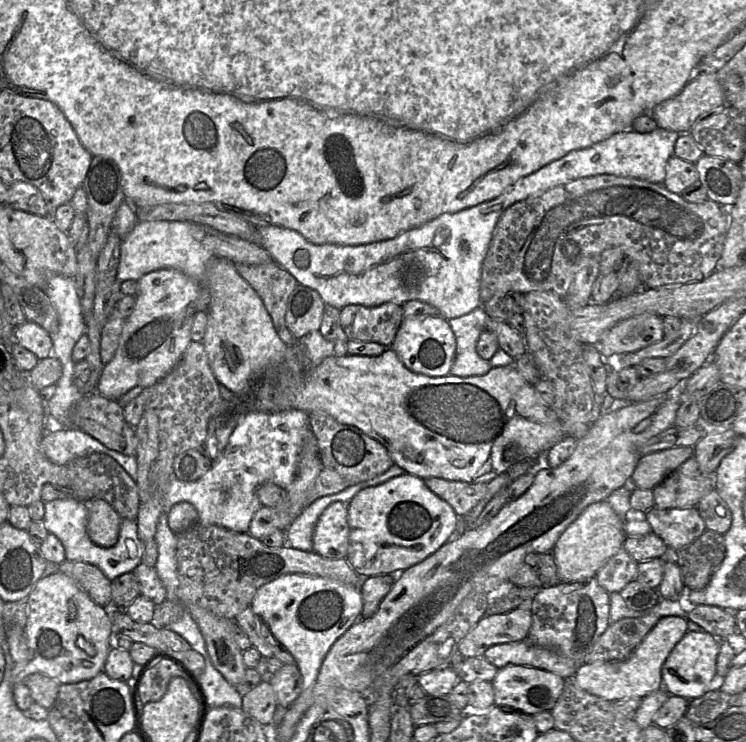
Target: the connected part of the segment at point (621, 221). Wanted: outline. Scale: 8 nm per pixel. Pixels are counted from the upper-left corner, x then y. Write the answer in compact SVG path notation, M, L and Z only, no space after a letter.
M608 174L580 178L565 185L547 190L538 196L532 196L525 200L518 201L504 211L494 228L492 240L482 264L480 299L482 303L485 303L496 294L504 294L510 291L523 294L531 291L553 291L564 298L576 273L588 260L591 258L600 258L604 250L612 247L620 248L624 256L636 261L640 281L645 288L654 289L665 285L682 285L691 282L699 282L707 278L716 269L717 261L723 251L729 224L730 214L728 208L708 199L699 203L687 202L679 194L669 191L663 184L656 184L638 178L620 177Z

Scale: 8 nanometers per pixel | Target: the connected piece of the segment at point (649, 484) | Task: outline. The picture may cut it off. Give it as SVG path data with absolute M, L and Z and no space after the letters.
M675 447L643 455L630 477L633 489L653 490L668 475L693 456L693 447Z

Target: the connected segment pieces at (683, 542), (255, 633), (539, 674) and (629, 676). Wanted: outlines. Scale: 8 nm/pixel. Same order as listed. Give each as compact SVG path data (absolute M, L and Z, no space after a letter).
M651 508L644 515L651 532L659 536L669 551L676 552L693 543L707 530L698 510L693 508Z
M251 608L239 613L234 621L263 657L276 658L284 664L295 663L293 655L281 646L267 624Z
M506 665L498 669L491 683L494 690L494 706L508 706L515 712L533 716L542 711L551 711L564 689L566 680L539 668Z
M679 616L661 617L628 659L620 662L584 663L579 666L572 681L588 693L607 701L629 698L643 699L662 688L661 669L663 663L675 645L686 634L687 621L687 618Z

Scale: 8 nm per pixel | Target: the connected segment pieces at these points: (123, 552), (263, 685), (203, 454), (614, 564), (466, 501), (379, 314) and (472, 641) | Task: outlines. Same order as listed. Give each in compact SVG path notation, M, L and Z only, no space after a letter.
M75 498L56 499L44 503L44 525L49 534L56 536L64 546L66 561L85 562L97 566L103 574L114 581L119 576L131 573L141 563L144 543L138 536L136 520L122 519L117 543L104 548L96 545L87 533L88 510Z
M261 682L242 697L241 709L262 725L272 722L278 707L275 692L269 682Z
M205 446L188 450L175 457L174 474L183 482L194 482L203 477L213 466Z
M623 549L607 560L596 573L598 584L609 594L620 592L636 578L638 563Z
M437 477L424 480L427 488L447 502L458 517L463 517L473 510L487 493L487 483L466 483L450 481Z
M392 302L372 307L350 304L340 310L340 320L349 340L376 342L390 348L404 320L403 306Z
M529 605L503 614L485 615L459 642L457 652L464 657L481 657L494 645L526 640L531 621Z

